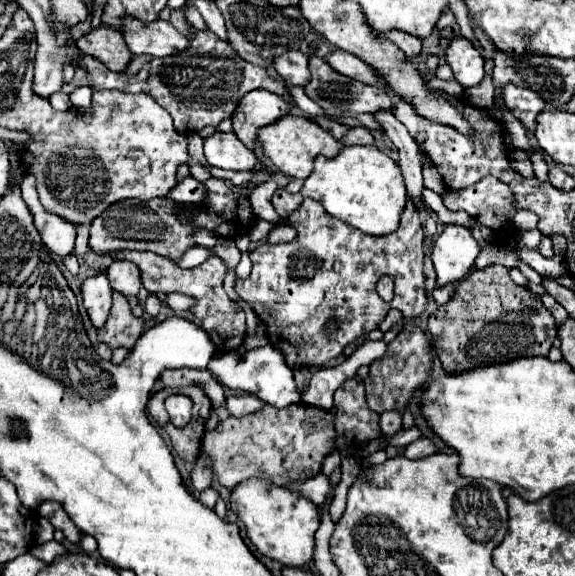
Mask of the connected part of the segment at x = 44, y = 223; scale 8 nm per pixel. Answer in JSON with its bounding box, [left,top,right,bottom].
[20,174,76,258]

